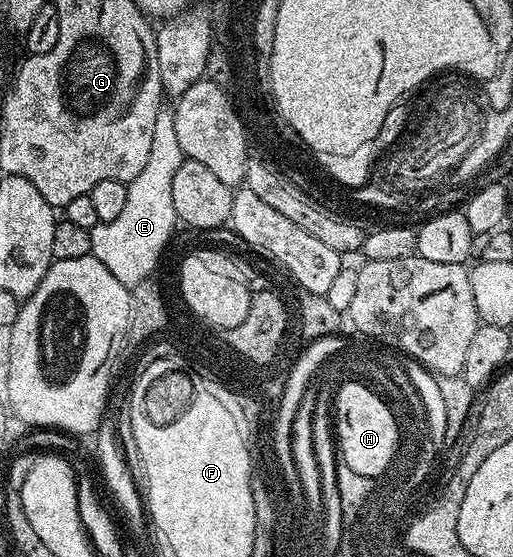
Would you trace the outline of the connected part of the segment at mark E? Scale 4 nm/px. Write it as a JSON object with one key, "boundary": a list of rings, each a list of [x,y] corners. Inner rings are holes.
{"boundary":[[[161,106],[158,117],[154,121],[154,141],[150,141],[150,157],[146,157],[146,165],[142,165],[142,173],[134,177],[128,184],[126,205],[122,214],[114,217],[109,223],[97,223],[92,228],[92,256],[122,285],[128,288],[138,285],[143,279],[152,279],[152,270],[160,263],[160,254],[164,246],[172,239],[172,230],[178,227],[176,210],[174,209],[174,173],[178,165],[182,165],[185,155],[178,145],[177,130],[174,129],[175,117],[173,108]]]}

